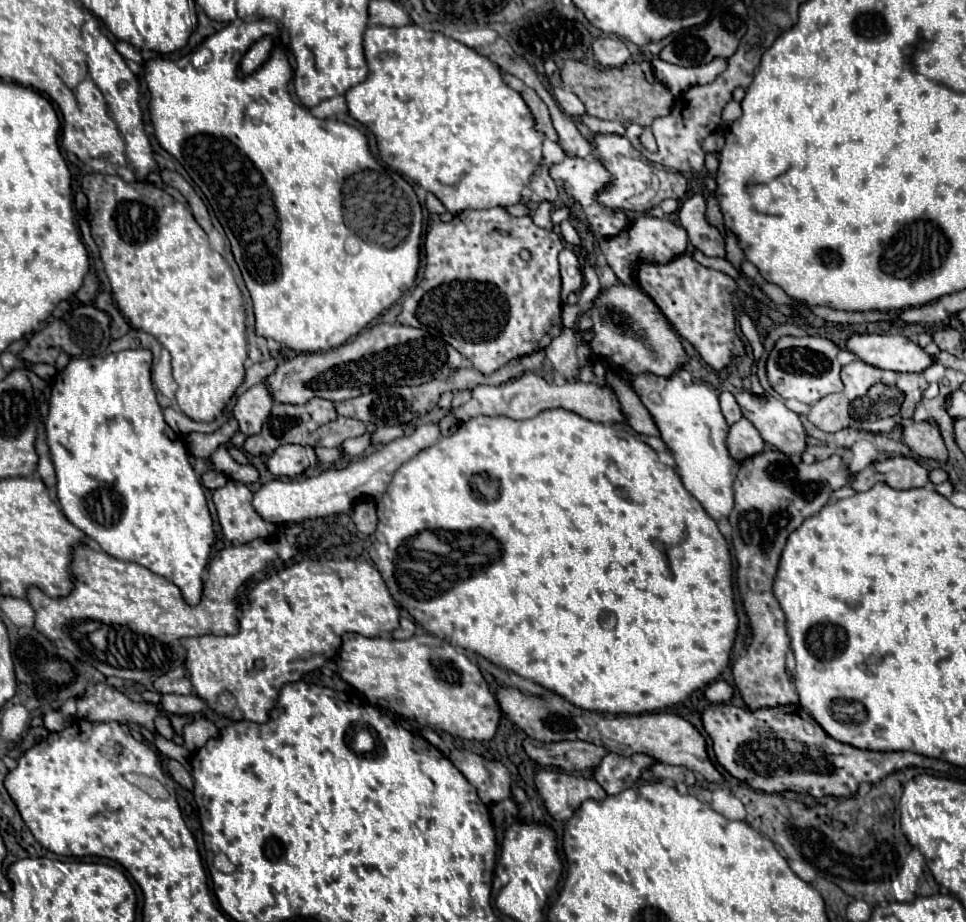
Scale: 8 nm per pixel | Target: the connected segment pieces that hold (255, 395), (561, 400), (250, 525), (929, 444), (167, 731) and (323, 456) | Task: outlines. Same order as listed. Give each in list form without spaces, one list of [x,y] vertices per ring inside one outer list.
[[[259,382],[253,388],[249,388],[243,396],[237,398],[237,404],[233,408],[233,416],[239,422],[239,430],[245,436],[259,434],[263,420],[271,412],[271,406],[273,406],[273,396],[265,382]]]
[[[523,374],[515,382],[507,382],[507,384],[499,384],[499,386],[477,386],[477,388],[473,388],[473,396],[465,408],[467,408],[467,420],[481,416],[481,414],[509,416],[515,420],[525,420],[525,418],[537,416],[541,410],[547,410],[547,408],[565,408],[587,420],[593,420],[593,422],[603,422],[603,424],[625,422],[621,404],[609,386],[585,384],[585,382],[557,386],[557,384],[545,382],[537,374]]]
[[[233,480],[213,492],[213,502],[227,540],[251,542],[255,538],[271,536],[277,530],[277,526],[267,524],[257,516],[251,500],[253,492],[245,484]]]
[[[905,422],[903,424],[903,442],[917,454],[917,456],[929,456],[937,462],[947,460],[947,448],[943,444],[943,438],[937,430],[937,426],[929,422]]]
[[[157,716],[155,718],[155,728],[157,728],[157,732],[161,734],[161,736],[165,736],[167,740],[171,740],[173,738],[173,726],[171,726],[171,722],[169,722],[169,718],[167,716]]]
[[[315,446],[313,450],[315,450],[315,456],[317,456],[319,462],[329,462],[329,464],[333,464],[335,460],[341,458],[341,452],[339,452],[337,448],[323,448],[323,446]]]

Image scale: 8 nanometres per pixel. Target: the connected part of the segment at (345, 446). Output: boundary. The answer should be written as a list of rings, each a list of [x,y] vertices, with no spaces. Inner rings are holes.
[[[363,434],[363,436],[359,436],[359,438],[345,440],[345,442],[339,446],[339,450],[341,450],[345,456],[361,456],[369,444],[371,444],[371,434]]]

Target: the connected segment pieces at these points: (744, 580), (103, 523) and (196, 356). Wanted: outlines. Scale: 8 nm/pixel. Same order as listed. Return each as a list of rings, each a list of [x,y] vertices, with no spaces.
[[[765,450],[763,454],[741,462],[737,480],[733,484],[735,506],[729,514],[729,522],[733,526],[731,538],[735,558],[739,562],[737,582],[745,612],[753,626],[753,642],[733,664],[733,678],[751,710],[797,704],[797,694],[793,692],[785,672],[785,656],[789,650],[787,620],[773,594],[773,580],[787,536],[799,528],[803,520],[817,514],[829,502],[831,492],[847,486],[851,478],[853,474],[843,468],[839,456],[805,464],[799,456],[787,456],[779,450]]]
[[[145,348],[123,350],[105,356],[73,357],[67,364],[67,368],[61,370],[53,382],[53,394],[49,400],[49,411],[45,419],[46,441],[51,458],[53,458],[55,472],[57,472],[57,498],[59,498],[59,504],[61,504],[67,520],[75,528],[83,530],[91,540],[95,540],[109,556],[119,558],[119,560],[129,560],[129,562],[149,568],[151,572],[171,580],[175,586],[179,586],[187,604],[197,604],[201,600],[201,592],[203,592],[203,573],[207,567],[207,558],[209,558],[209,552],[211,552],[211,546],[215,540],[213,520],[211,520],[211,514],[207,508],[207,498],[205,498],[203,486],[199,482],[199,476],[195,474],[195,470],[189,462],[187,446],[171,430],[171,426],[165,424],[165,420],[163,420],[163,410],[155,398],[155,390],[153,390],[153,382],[151,382],[151,362],[153,362],[153,354],[151,354],[151,350],[145,350]]]
[[[97,172],[87,174],[81,188],[89,198],[89,212],[99,212],[91,220],[91,230],[101,248],[101,260],[121,314],[133,328],[153,334],[169,350],[181,412],[195,422],[213,422],[245,378],[245,308],[231,266],[209,246],[205,230],[195,222],[189,208],[175,202],[165,190],[147,182],[125,182],[119,176]]]

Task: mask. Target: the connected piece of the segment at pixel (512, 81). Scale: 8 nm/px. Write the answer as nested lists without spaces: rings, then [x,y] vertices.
[[[505,74],[505,82],[507,82],[513,90],[517,90],[517,92],[523,96],[523,100],[527,102],[527,106],[531,108],[531,112],[533,112],[533,116],[535,116],[535,122],[537,122],[535,128],[541,130],[541,132],[545,132],[545,136],[547,136],[549,140],[557,142],[557,132],[555,132],[555,128],[553,128],[553,124],[551,124],[549,110],[547,110],[545,102],[535,94],[535,90],[529,88],[529,86],[525,86],[519,78],[515,78],[515,76],[511,76],[511,74]]]

